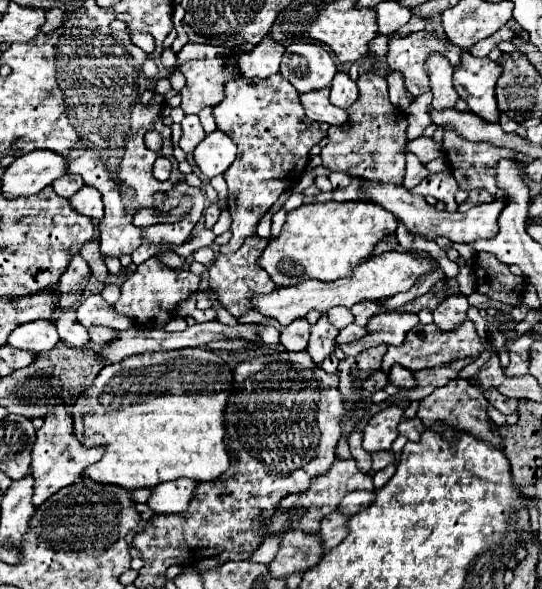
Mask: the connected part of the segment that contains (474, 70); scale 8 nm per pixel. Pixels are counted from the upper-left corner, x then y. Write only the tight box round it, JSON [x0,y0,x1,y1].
[454,53,502,123]

